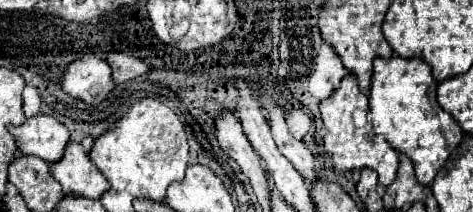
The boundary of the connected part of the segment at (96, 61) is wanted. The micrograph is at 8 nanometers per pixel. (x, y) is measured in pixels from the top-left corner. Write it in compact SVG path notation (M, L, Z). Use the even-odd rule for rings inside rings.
M88 52L82 58L70 62L60 84L70 96L86 102L104 100L114 88L110 66L96 52Z

